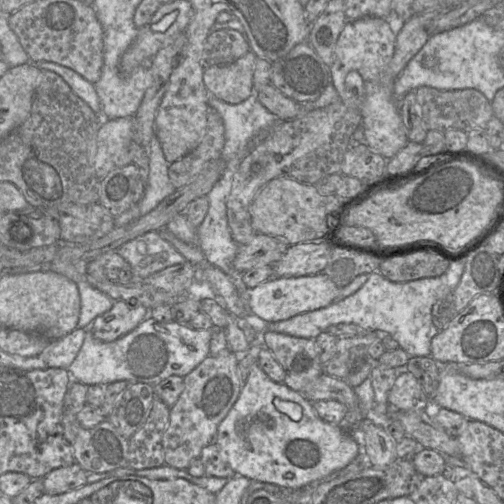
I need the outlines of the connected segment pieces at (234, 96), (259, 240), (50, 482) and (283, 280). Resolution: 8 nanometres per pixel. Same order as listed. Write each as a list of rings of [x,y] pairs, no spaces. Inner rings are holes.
[[[248,52],[230,64],[204,70],[203,81],[211,96],[229,104],[245,101],[253,92],[253,73],[257,56]]]
[[[256,234],[250,243],[238,247],[233,266],[244,273],[256,267],[275,265],[281,260],[289,245],[278,238]]]
[[[76,462],[54,469],[42,479],[44,494],[59,495],[77,489],[87,483],[88,474]]]
[[[323,273],[300,277],[272,277],[250,290],[249,311],[269,323],[284,321],[331,305],[340,289],[342,288]]]

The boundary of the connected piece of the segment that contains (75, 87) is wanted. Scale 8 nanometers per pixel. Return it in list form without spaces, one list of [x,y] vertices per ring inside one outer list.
[[[34,62],[41,70],[58,74],[70,86],[71,90],[80,97],[97,114],[102,115],[101,104],[94,84],[84,79],[74,70],[53,62]]]

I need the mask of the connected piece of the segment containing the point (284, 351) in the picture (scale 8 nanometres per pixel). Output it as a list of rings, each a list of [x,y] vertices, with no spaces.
[[[273,331],[263,334],[266,347],[285,372],[283,383],[299,392],[307,383],[323,373],[315,340],[289,336]]]

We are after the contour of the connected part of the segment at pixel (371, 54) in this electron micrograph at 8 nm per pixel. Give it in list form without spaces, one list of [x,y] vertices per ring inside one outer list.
[[[367,16],[355,21],[347,21],[335,45],[334,61],[330,67],[331,83],[340,100],[348,107],[356,109],[361,115],[361,126],[368,147],[386,160],[395,156],[409,142],[399,112],[399,101],[393,91],[395,79],[388,79],[386,71],[386,66],[394,55],[396,36],[382,18]]]

